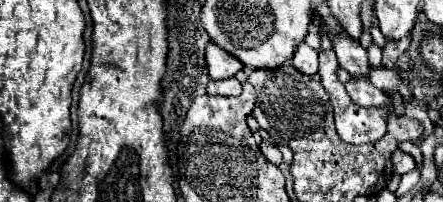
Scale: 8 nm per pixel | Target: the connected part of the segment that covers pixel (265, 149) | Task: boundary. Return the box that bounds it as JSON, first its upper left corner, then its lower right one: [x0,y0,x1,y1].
[260,141,282,165]

